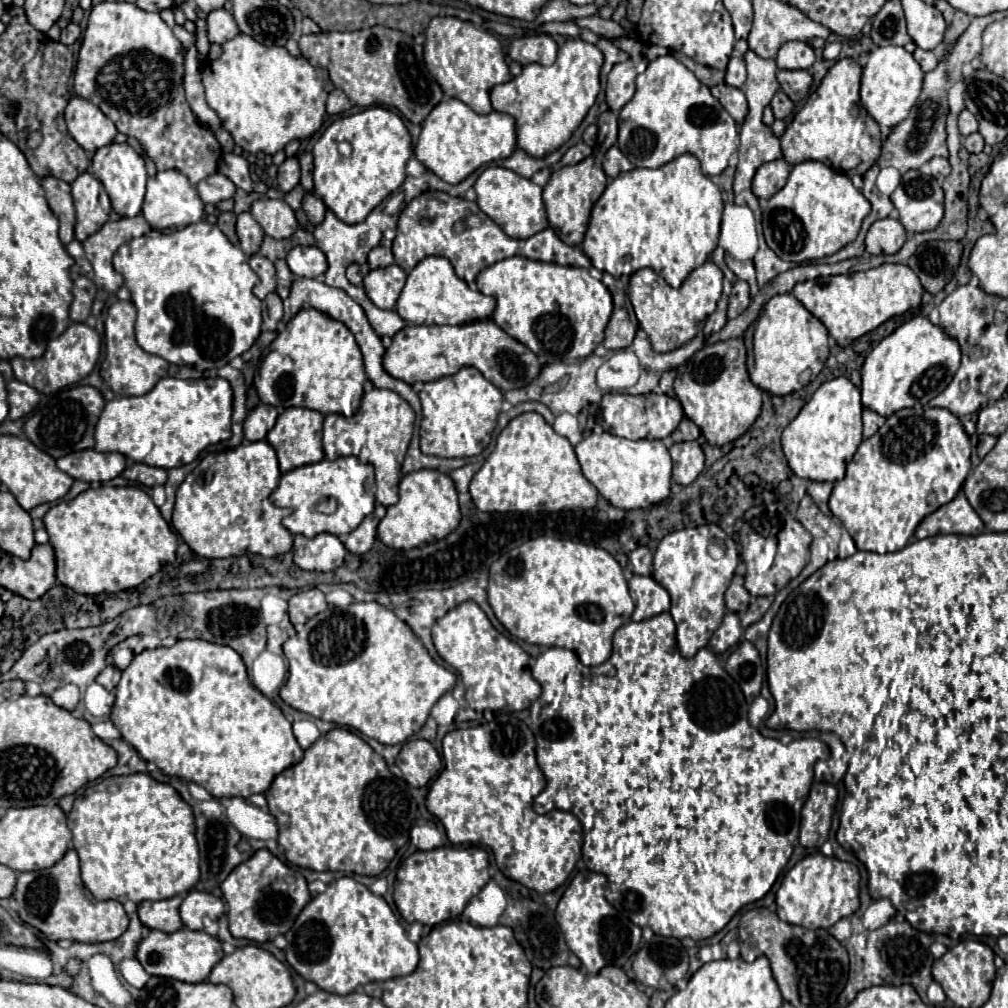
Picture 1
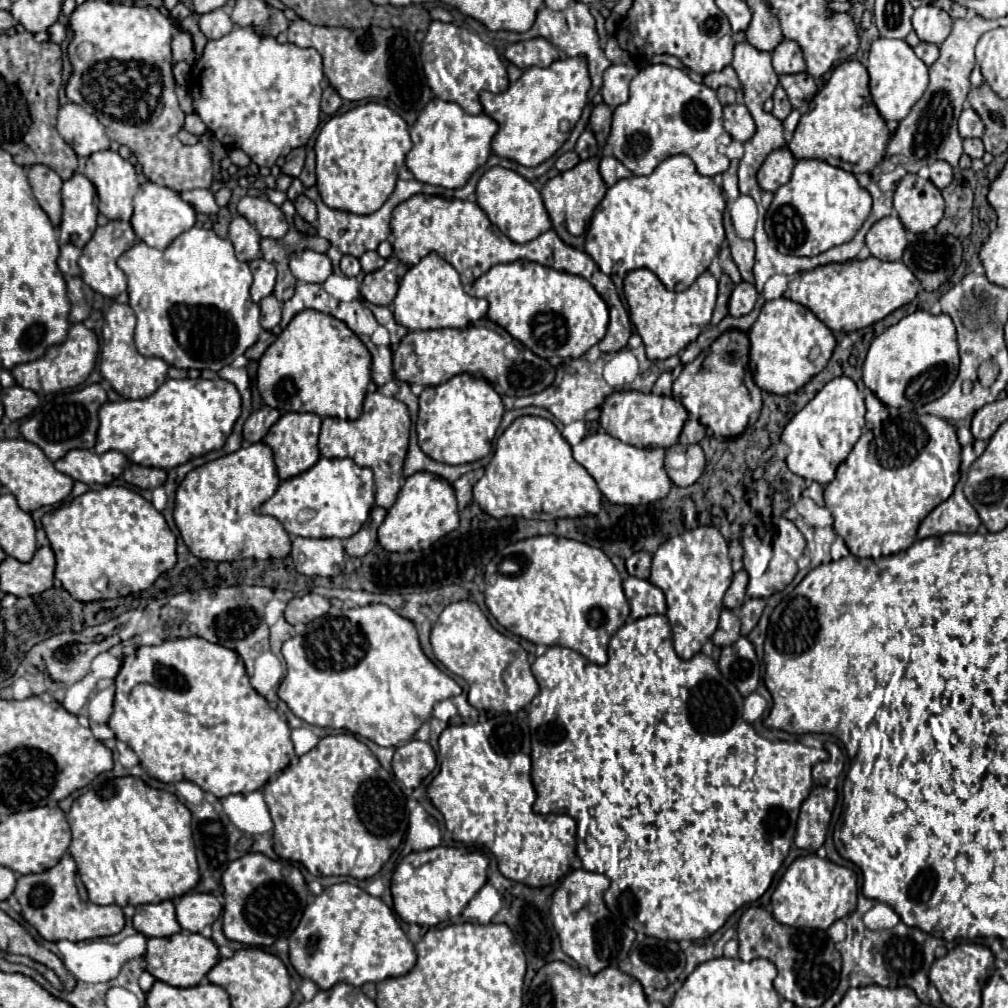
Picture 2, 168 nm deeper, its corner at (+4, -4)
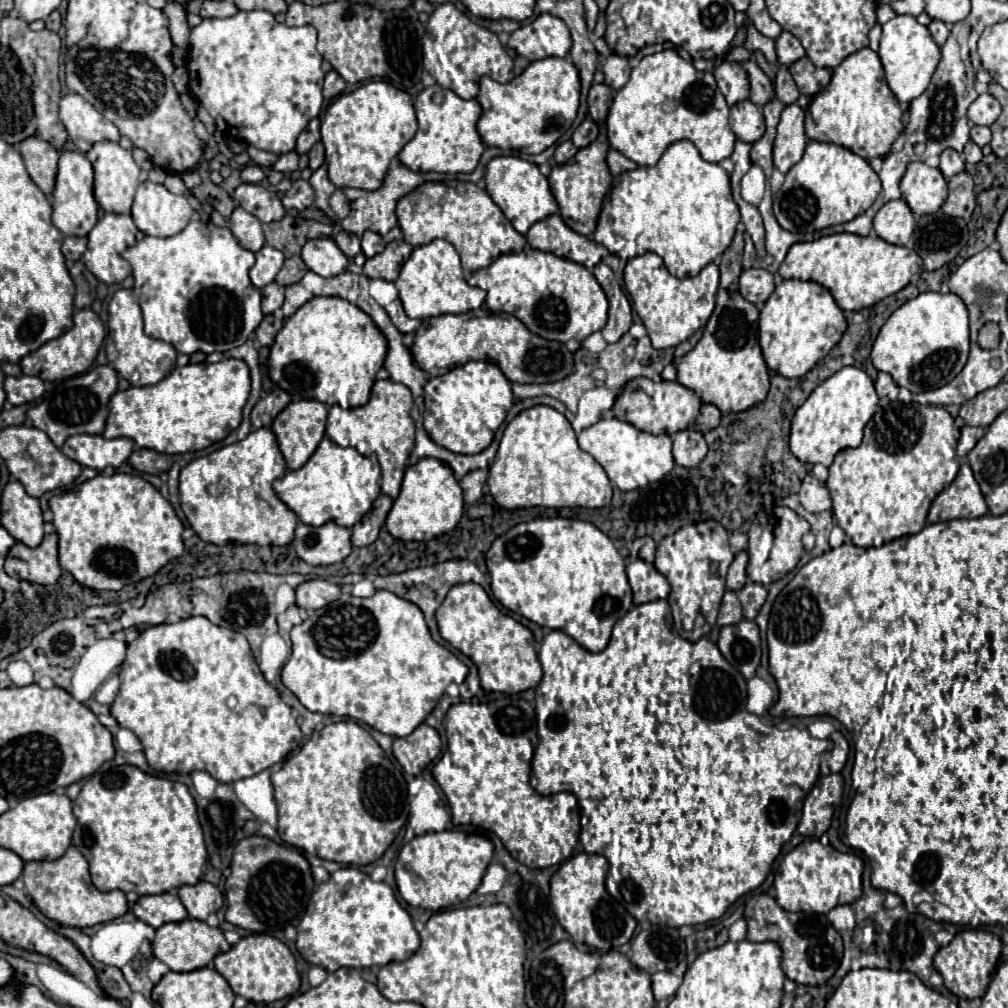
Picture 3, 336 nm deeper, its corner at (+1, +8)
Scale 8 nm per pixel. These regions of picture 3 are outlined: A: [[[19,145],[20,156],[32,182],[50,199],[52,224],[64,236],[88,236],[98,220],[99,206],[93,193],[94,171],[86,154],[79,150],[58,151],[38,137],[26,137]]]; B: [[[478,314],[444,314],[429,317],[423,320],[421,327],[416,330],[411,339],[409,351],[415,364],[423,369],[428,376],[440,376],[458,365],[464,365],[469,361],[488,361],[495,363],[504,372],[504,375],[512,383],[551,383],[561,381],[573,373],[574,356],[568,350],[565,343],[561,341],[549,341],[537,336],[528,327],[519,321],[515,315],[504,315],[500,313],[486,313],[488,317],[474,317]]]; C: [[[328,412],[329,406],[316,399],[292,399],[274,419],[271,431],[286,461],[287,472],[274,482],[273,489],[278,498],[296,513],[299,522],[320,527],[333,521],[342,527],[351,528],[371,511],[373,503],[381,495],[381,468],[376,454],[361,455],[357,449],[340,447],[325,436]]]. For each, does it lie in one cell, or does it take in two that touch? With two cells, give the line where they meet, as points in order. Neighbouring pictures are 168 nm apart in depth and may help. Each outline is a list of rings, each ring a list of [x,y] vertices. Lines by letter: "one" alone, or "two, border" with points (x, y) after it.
A: two, border (59, 151), (55, 175), (50, 198)
B: one
C: two, border (324, 435), (313, 453), (303, 464), (293, 470), (287, 470)

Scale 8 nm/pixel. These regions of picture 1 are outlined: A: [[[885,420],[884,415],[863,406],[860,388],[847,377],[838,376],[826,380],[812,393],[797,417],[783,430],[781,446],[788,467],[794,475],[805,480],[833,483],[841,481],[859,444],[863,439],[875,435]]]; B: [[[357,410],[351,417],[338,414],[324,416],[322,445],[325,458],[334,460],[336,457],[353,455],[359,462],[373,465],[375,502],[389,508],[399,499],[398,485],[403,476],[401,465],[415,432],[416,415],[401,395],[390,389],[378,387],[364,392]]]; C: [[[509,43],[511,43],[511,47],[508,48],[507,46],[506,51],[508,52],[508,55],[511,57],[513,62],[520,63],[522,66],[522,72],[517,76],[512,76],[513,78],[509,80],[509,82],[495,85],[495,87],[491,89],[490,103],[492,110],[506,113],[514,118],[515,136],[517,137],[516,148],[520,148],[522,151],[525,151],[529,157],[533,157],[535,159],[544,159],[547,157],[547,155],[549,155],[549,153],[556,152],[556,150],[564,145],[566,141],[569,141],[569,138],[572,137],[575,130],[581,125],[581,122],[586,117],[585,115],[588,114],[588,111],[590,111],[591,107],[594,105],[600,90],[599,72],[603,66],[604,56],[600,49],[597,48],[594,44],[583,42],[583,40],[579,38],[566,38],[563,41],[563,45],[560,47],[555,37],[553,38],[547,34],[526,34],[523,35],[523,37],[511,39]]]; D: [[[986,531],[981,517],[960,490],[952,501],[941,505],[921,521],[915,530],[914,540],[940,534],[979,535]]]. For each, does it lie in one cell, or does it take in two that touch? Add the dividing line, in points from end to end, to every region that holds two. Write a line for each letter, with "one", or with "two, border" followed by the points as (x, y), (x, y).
A: two, border (864, 407), (861, 412), (861, 436), (863, 438)
B: one
C: two, border (560, 47), (557, 50), (555, 60), (551, 64), (531, 63), (522, 66)
D: one

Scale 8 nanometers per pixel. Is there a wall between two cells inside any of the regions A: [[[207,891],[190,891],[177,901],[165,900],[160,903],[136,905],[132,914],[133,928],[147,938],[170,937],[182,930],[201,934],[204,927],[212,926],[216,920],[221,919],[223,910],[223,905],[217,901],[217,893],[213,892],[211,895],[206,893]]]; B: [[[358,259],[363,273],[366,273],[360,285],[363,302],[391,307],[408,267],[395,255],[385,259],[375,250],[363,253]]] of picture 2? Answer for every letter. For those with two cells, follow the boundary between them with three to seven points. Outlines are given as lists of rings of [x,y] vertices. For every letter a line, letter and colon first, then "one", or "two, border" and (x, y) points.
A: two, border (175, 901), (174, 915), (182, 929)
B: two, border (386, 259), (379, 269), (366, 274)

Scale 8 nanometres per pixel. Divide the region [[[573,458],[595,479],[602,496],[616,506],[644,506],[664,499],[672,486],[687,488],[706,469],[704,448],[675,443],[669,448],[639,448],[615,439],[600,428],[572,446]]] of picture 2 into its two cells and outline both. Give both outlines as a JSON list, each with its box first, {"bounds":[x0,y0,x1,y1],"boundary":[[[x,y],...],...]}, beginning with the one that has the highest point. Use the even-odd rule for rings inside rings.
[{"bounds":[572,428,672,506],"boundary":[[[600,428],[572,446],[573,458],[595,479],[602,496],[616,506],[644,506],[664,499],[672,490],[664,466],[666,448],[639,448],[615,439]]]},{"bounds":[664,443,706,488],"boundary":[[[675,443],[672,447],[666,448],[664,466],[674,486],[687,488],[696,483],[706,469],[704,448],[698,444]]]}]

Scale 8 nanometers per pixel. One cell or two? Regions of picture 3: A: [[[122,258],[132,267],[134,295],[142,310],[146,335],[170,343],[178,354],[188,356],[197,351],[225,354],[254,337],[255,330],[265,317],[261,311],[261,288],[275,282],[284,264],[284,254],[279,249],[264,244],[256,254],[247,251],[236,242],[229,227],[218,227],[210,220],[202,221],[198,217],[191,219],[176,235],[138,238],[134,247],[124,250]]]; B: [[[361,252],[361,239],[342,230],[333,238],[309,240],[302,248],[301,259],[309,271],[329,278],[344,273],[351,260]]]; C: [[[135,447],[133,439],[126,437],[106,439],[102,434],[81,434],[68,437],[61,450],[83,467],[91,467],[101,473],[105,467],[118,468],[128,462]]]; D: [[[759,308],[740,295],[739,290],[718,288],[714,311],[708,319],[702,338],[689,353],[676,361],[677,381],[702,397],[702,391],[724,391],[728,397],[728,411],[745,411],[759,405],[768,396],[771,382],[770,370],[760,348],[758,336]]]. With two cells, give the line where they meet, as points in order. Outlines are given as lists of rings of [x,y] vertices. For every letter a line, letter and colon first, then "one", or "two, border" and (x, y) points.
A: two, border (255, 254), (248, 276), (252, 284), (260, 288)
B: two, border (333, 238), (335, 244), (350, 260)
C: one
D: one

